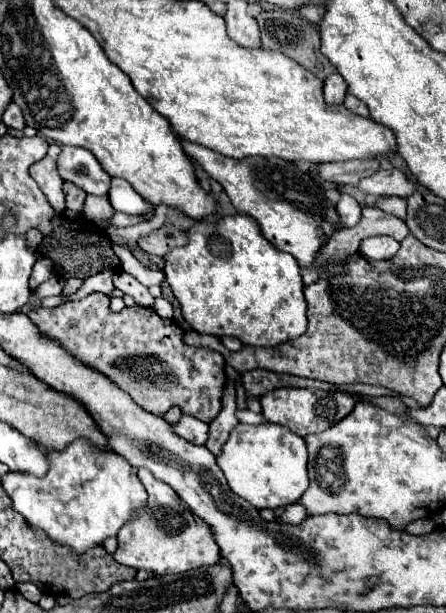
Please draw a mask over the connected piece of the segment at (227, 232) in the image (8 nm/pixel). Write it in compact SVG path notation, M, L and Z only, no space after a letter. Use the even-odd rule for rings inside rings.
M245 214L225 216L217 222L197 222L187 230L189 242L181 248L173 248L165 256L165 278L181 304L181 314L187 324L199 334L211 336L235 336L245 346L273 348L293 338L299 338L307 328L303 280L297 260L291 254L279 252L269 244L253 218Z

